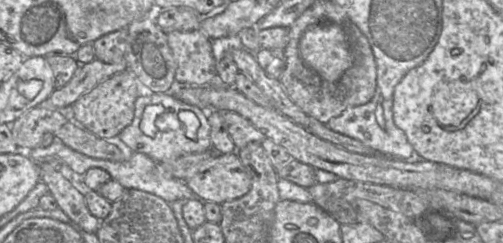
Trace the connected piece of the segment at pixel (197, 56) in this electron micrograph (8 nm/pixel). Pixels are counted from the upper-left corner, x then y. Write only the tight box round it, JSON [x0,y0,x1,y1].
[167,29,220,86]

